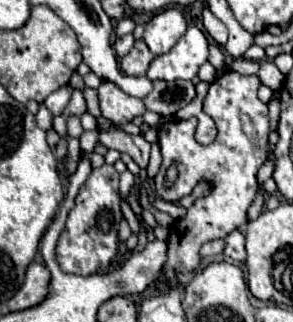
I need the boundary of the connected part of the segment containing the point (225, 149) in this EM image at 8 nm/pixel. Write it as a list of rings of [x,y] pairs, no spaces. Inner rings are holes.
[[[234,70],[222,72],[208,90],[208,96],[204,100],[204,112],[216,122],[218,134],[214,142],[208,146],[196,142],[194,132],[198,126],[196,118],[188,120],[166,120],[158,128],[158,144],[162,152],[162,166],[154,178],[156,192],[166,202],[176,202],[182,196],[192,194],[194,186],[200,180],[210,180],[214,190],[198,198],[184,218],[178,218],[174,222],[174,230],[170,230],[166,246],[168,246],[168,258],[162,268],[162,274],[184,274],[192,272],[200,264],[200,246],[214,240],[214,238],[226,238],[230,232],[234,232],[238,226],[246,224],[246,210],[256,198],[258,192],[258,170],[268,160],[270,148],[268,148],[268,106],[258,98],[260,78],[256,74],[242,76]],[[170,164],[176,164],[178,168],[178,180],[172,188],[164,188],[162,180],[166,174],[166,168]],[[174,234],[178,238],[178,246],[174,246]]]

